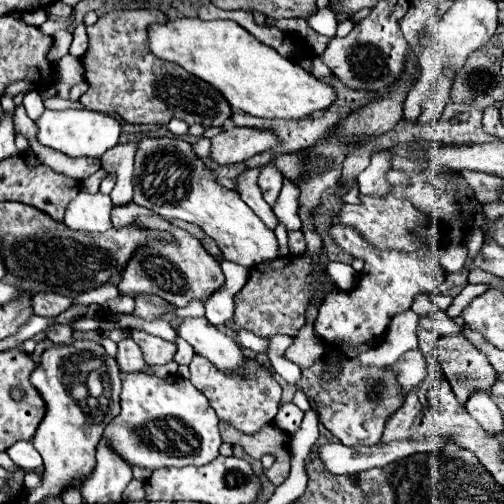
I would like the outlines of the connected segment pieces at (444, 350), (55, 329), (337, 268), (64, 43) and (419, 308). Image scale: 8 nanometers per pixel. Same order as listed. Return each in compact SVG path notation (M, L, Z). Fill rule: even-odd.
M462 334L440 338L438 362L462 404L472 392L488 392L488 388L496 382L496 370L488 364L488 358L476 350Z
M56 324L52 328L46 330L48 338L56 344L68 344L68 340L72 340L72 328L68 324Z
M330 262L326 266L326 272L330 276L330 280L340 288L340 290L348 290L352 288L352 284L356 284L356 272L352 266L342 264L342 262Z
M58 30L54 34L54 46L52 46L50 54L48 54L48 60L52 64L56 64L62 56L66 56L68 48L70 48L70 42L72 42L72 34L68 30Z
M418 294L418 296L414 298L412 310L414 310L418 316L430 314L430 312L432 312L432 302L434 302L434 298L432 298L430 294Z

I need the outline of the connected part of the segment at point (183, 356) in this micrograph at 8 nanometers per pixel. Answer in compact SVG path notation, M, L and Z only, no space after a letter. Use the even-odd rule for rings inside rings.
M178 338L178 352L176 352L176 356L174 356L174 360L178 362L178 364L184 364L184 366L188 366L190 362L192 362L192 358L196 356L196 352L194 352L194 348L186 342L186 340L182 340L182 338Z

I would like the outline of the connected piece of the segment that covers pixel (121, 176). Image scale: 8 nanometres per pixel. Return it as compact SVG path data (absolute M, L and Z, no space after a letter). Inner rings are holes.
M126 142L126 144L116 144L114 148L110 148L102 158L102 168L108 174L116 176L116 186L110 192L110 198L114 202L114 206L122 206L128 204L132 200L132 170L134 170L134 150L136 144L134 142Z

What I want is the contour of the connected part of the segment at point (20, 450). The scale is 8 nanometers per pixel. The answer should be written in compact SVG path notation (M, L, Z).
M20 440L14 446L10 446L6 452L12 458L12 462L16 466L24 468L26 472L28 470L36 470L36 468L42 466L42 456L36 452L36 448L32 446L30 440Z

